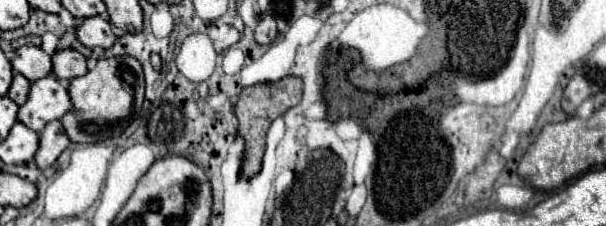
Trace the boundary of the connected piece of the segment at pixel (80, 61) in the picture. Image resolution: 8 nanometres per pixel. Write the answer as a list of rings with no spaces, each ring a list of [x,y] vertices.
[[[61,49],[53,55],[53,73],[61,79],[75,79],[87,73],[87,57],[75,49]]]

